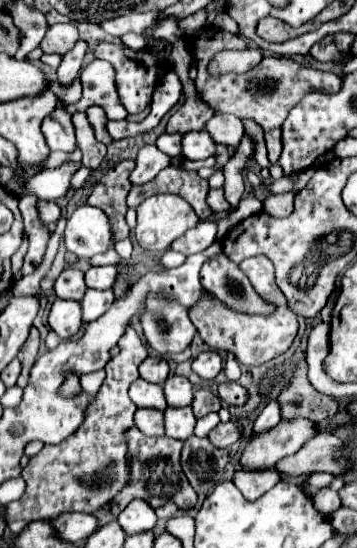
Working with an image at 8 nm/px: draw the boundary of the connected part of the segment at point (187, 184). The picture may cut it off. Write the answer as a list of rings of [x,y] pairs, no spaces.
[[[165,167],[163,171],[159,171],[159,175],[153,181],[145,183],[143,187],[141,185],[131,187],[127,205],[137,207],[143,199],[147,199],[155,193],[179,195],[193,207],[193,211],[197,213],[197,217],[201,221],[211,217],[211,209],[205,201],[207,193],[209,193],[209,185],[207,185],[207,179],[201,179],[197,173],[183,171],[181,167]]]

